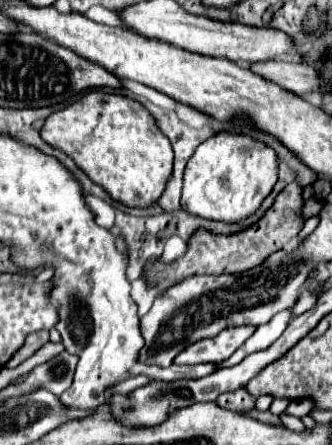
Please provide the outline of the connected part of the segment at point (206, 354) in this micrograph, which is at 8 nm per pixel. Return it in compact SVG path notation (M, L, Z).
M252 325L246 327L228 327L226 331L220 331L216 337L202 339L186 351L178 353L174 363L178 365L196 365L196 363L212 363L212 361L224 361L228 359L256 329Z

